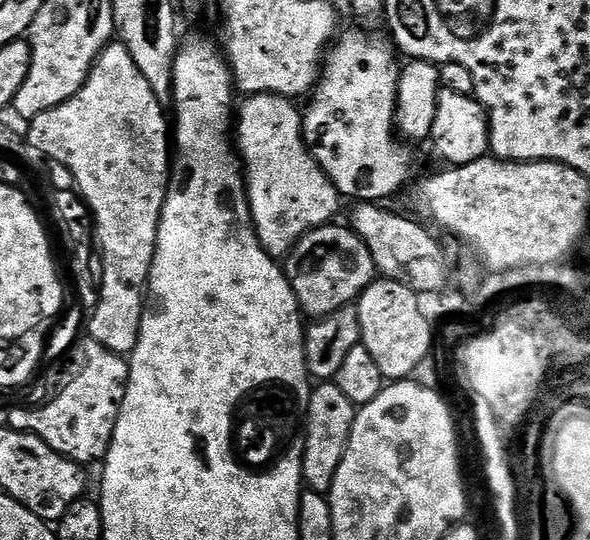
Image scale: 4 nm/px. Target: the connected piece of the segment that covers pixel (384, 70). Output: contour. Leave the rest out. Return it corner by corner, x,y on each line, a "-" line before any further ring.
344,32
333,41
324,75
309,97
310,105
302,112
302,137
336,186
339,197
355,196
353,199
358,202
386,202
410,179
415,179
414,156
396,135
400,60
389,39
380,40
370,32

